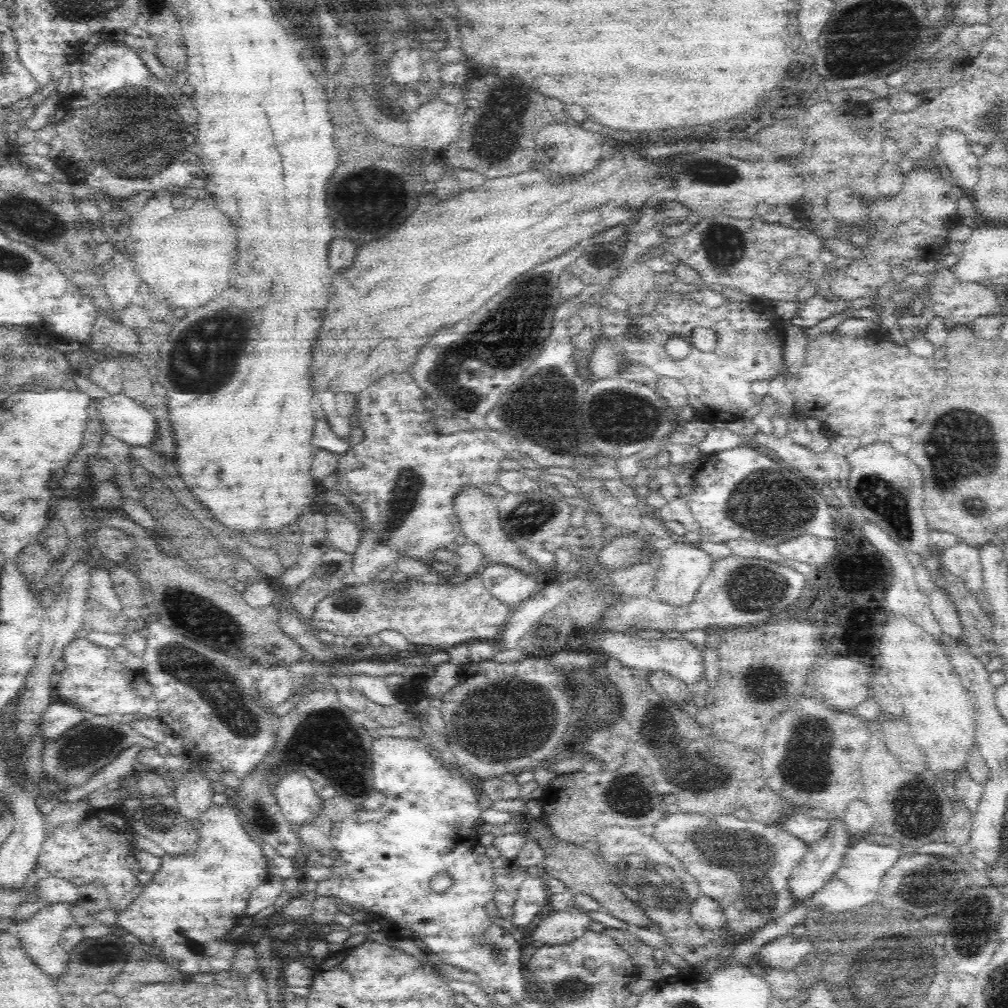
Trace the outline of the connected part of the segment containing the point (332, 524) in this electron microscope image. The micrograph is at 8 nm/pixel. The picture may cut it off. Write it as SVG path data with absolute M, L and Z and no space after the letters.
M338 513L326 515L326 539L330 548L353 554L361 539L361 529Z

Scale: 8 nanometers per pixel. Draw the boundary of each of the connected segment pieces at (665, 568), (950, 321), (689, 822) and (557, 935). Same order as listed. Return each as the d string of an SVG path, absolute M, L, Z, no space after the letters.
M674 544L674 546L667 548L660 554L657 567L658 572L656 572L656 580L654 580L654 592L656 592L659 602L670 604L673 608L688 608L694 602L700 585L706 580L708 574L710 574L712 565L712 559L706 554L706 551L702 552L697 547L697 544Z
M942 268L930 274L931 296L926 301L934 309L935 316L943 318L949 327L971 325L979 316L996 314L998 299L991 285L968 283L962 285L955 280L953 270Z
M676 811L662 815L655 824L653 837L694 877L700 886L700 894L721 905L724 911L723 932L738 940L748 938L769 922L792 912L798 902L789 889L789 876L802 862L808 844L786 833L778 823L766 825L752 818L740 819L733 813L712 816L700 812Z
M576 906L562 911L554 911L542 919L537 925L538 928L535 928L534 934L529 934L527 938L534 940L534 946L572 942L590 928L590 924L594 921L589 915L590 913L582 908L576 908Z

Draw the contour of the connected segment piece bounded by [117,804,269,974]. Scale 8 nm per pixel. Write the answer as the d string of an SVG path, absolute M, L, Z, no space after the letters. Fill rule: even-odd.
M212 804L204 814L198 819L197 823L199 829L199 841L197 842L197 848L193 853L189 855L164 855L160 858L160 868L158 872L152 875L150 882L143 886L142 893L129 905L128 908L122 910L122 912L117 913L117 924L126 928L130 934L134 934L135 938L140 938L142 942L158 948L162 952L160 958L172 968L184 972L184 974L196 974L198 972L220 972L230 968L230 960L234 956L234 942L230 939L229 935L234 928L240 922L240 919L244 917L247 902L249 896L255 890L255 888L266 882L268 876L268 861L266 856L264 856L264 851L250 838L250 834L246 832L242 821L239 820L239 816L236 813L236 809L231 807L229 804L226 805L216 805Z

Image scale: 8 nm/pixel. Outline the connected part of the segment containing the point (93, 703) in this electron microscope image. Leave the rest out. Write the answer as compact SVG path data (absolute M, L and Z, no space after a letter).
M81 634L63 651L66 668L55 689L65 703L83 710L87 715L120 715L124 718L156 718L157 700L150 683L139 672L132 673L116 661L111 649L96 646Z

